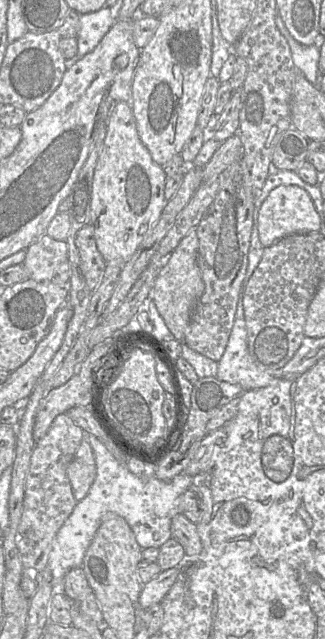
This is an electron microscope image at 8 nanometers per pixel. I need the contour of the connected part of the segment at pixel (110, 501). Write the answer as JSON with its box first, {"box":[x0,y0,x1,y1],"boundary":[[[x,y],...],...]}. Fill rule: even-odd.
{"box":[47,434,193,594],"boundary":[[[85,434],[85,439],[94,452],[96,477],[85,498],[76,503],[54,538],[47,564],[52,572],[53,594],[64,593],[63,579],[66,573],[73,568],[82,567],[85,553],[106,513],[115,513],[126,520],[142,550],[149,547],[160,548],[172,538],[171,521],[179,513],[179,498],[193,484],[193,477],[186,473],[169,481],[162,481],[155,476],[136,476],[116,460],[97,437]]]}

